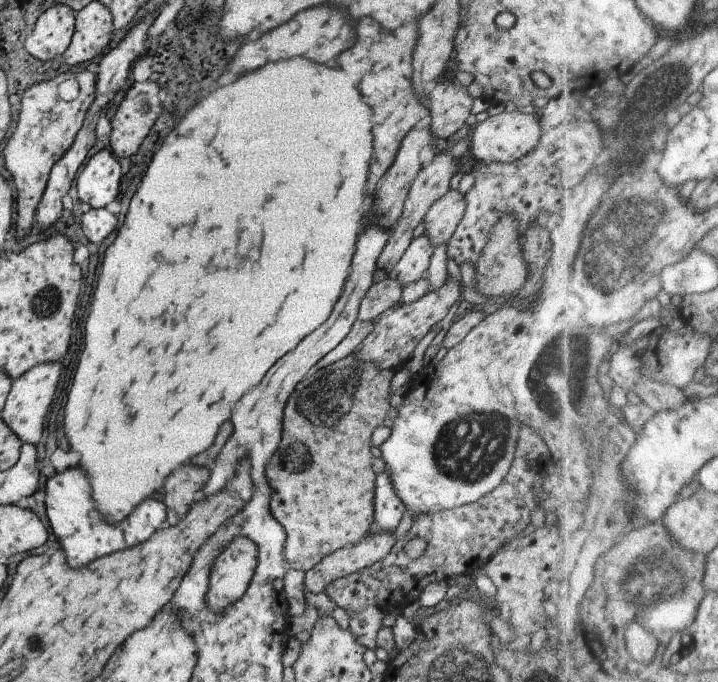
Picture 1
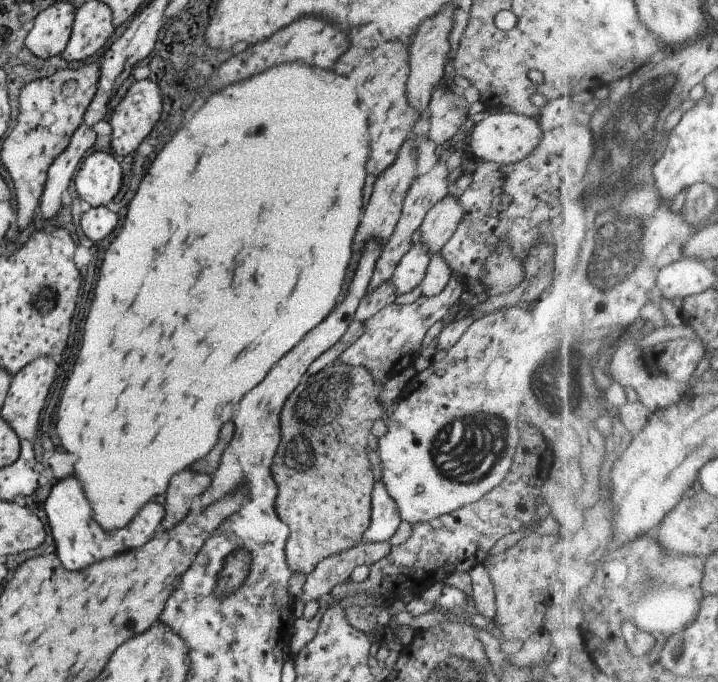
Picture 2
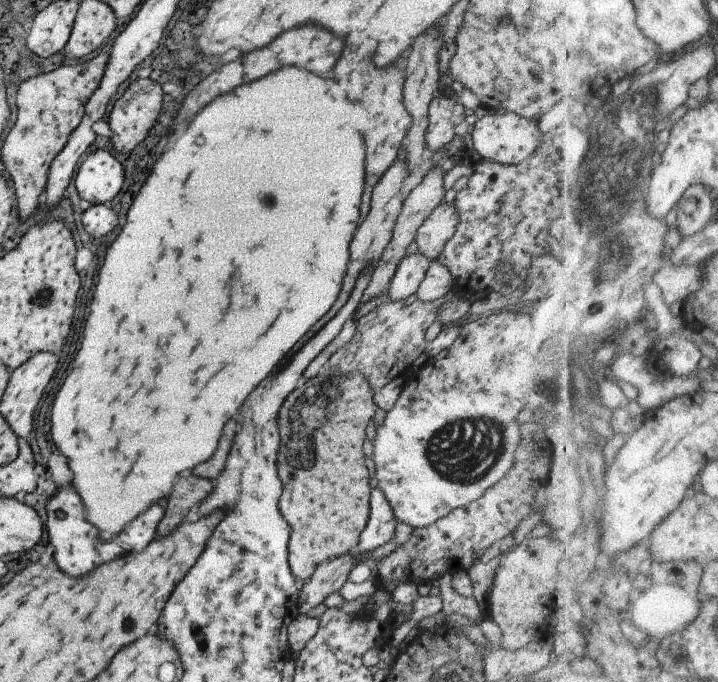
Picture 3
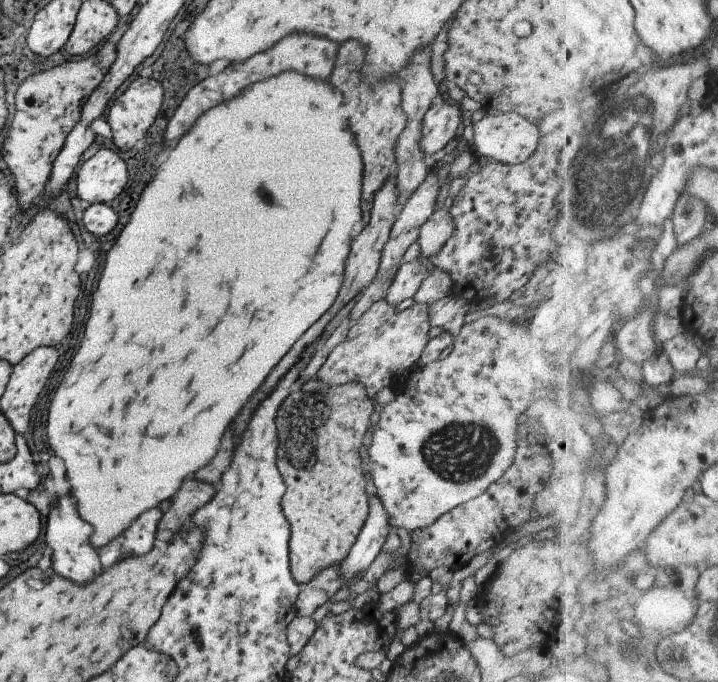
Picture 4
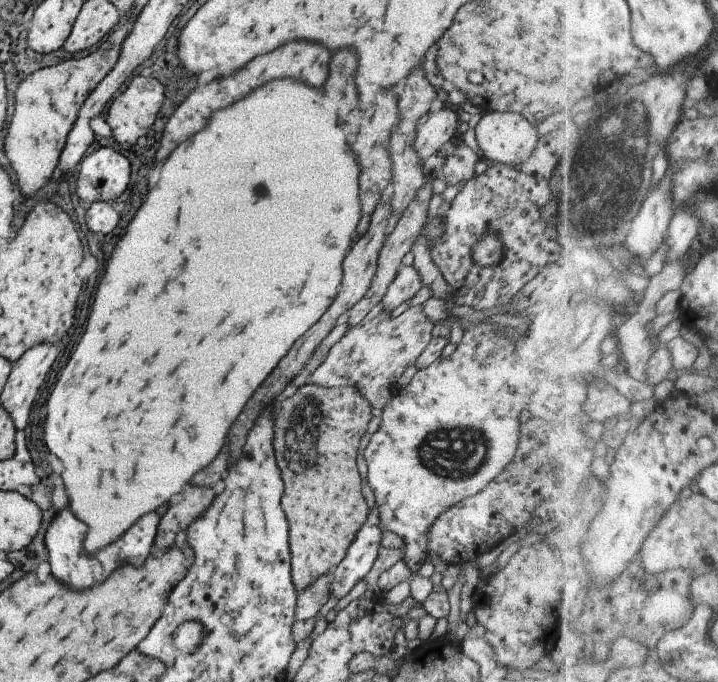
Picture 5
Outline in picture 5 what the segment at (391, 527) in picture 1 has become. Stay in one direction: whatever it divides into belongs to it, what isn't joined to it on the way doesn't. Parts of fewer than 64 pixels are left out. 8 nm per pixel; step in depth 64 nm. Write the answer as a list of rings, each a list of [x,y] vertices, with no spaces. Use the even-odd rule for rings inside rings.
[[[374,506],[369,511],[365,523],[348,547],[346,556],[330,572],[330,595],[334,598],[343,598],[363,580],[378,556],[384,532],[380,528],[378,508]]]

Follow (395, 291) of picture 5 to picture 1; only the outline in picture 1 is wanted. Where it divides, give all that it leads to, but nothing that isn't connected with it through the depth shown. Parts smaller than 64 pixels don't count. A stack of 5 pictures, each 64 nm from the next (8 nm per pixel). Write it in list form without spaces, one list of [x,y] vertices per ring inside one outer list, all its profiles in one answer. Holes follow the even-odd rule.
[[[426,234],[413,238],[402,258],[398,260],[394,273],[400,286],[416,282],[426,276],[435,246]]]

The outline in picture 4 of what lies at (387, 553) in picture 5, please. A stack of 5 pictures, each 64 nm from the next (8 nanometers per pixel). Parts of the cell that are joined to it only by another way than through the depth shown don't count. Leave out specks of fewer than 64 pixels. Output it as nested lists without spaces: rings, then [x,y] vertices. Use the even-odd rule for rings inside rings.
[[[402,528],[396,531],[401,538],[400,548],[396,552],[392,552],[392,554],[386,554],[386,552],[379,553],[379,555],[376,556],[376,560],[368,566],[368,570],[365,572],[363,579],[366,580],[366,582],[370,582],[370,589],[365,593],[357,595],[352,602],[348,600],[331,602],[328,600],[326,604],[322,604],[311,616],[315,620],[317,626],[320,626],[324,618],[342,614],[350,610],[350,608],[361,610],[367,604],[377,604],[381,602],[383,594],[379,591],[377,586],[378,579],[394,562],[398,562],[402,556],[408,555],[408,550],[410,550],[411,541],[406,535],[407,531]]]

